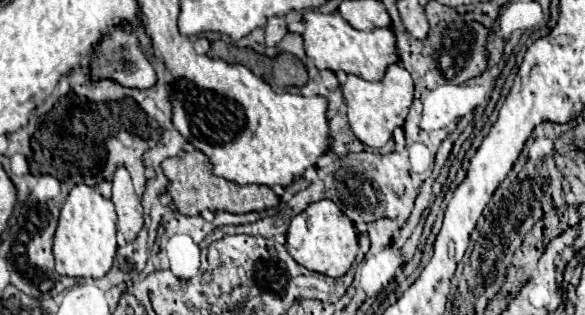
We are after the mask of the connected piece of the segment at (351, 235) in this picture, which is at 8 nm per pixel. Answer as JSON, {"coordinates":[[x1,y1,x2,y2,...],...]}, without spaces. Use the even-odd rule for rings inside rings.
{"coordinates":[[332,200,312,202,304,212,296,214,286,234,286,248,290,256,312,272,322,272,330,278,338,278,348,272,358,252,358,232,352,220,340,212]]}

